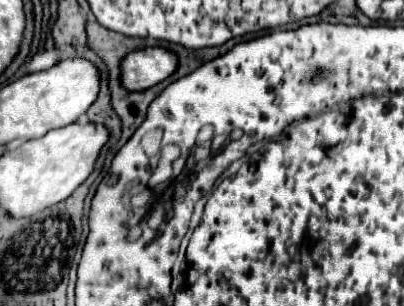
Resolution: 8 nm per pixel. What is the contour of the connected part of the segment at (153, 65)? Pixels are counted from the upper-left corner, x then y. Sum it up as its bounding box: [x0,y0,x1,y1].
[121,48,177,90]

